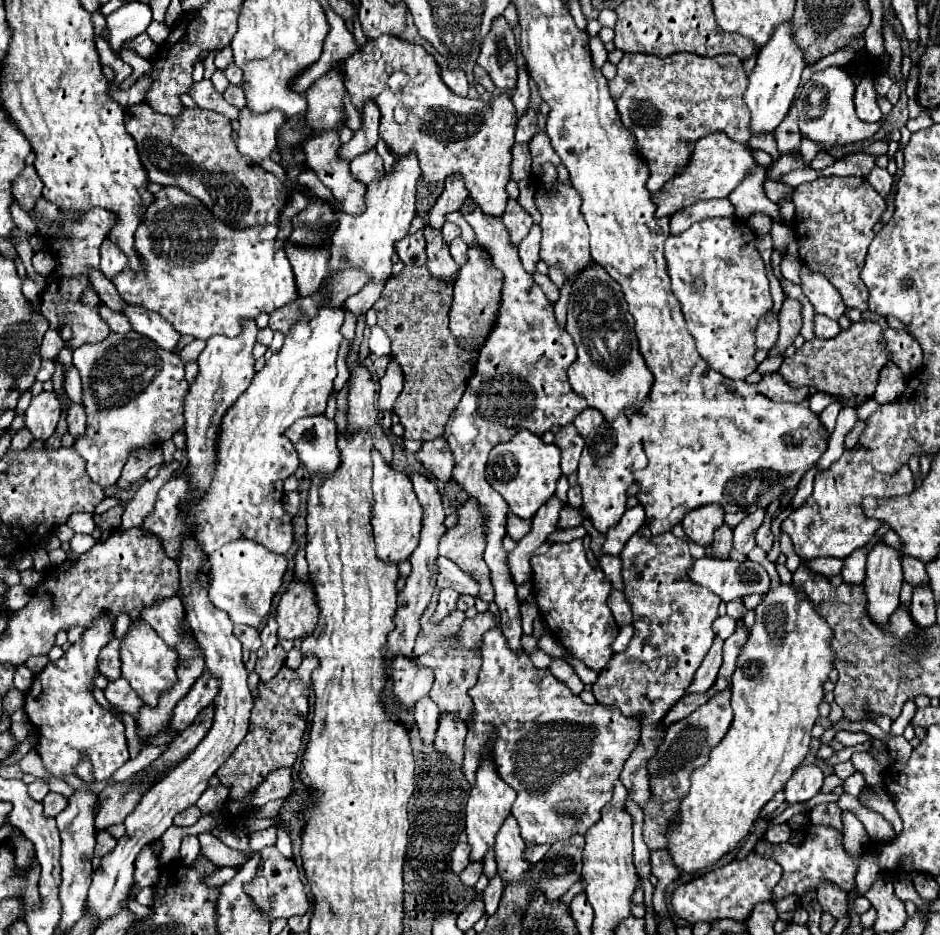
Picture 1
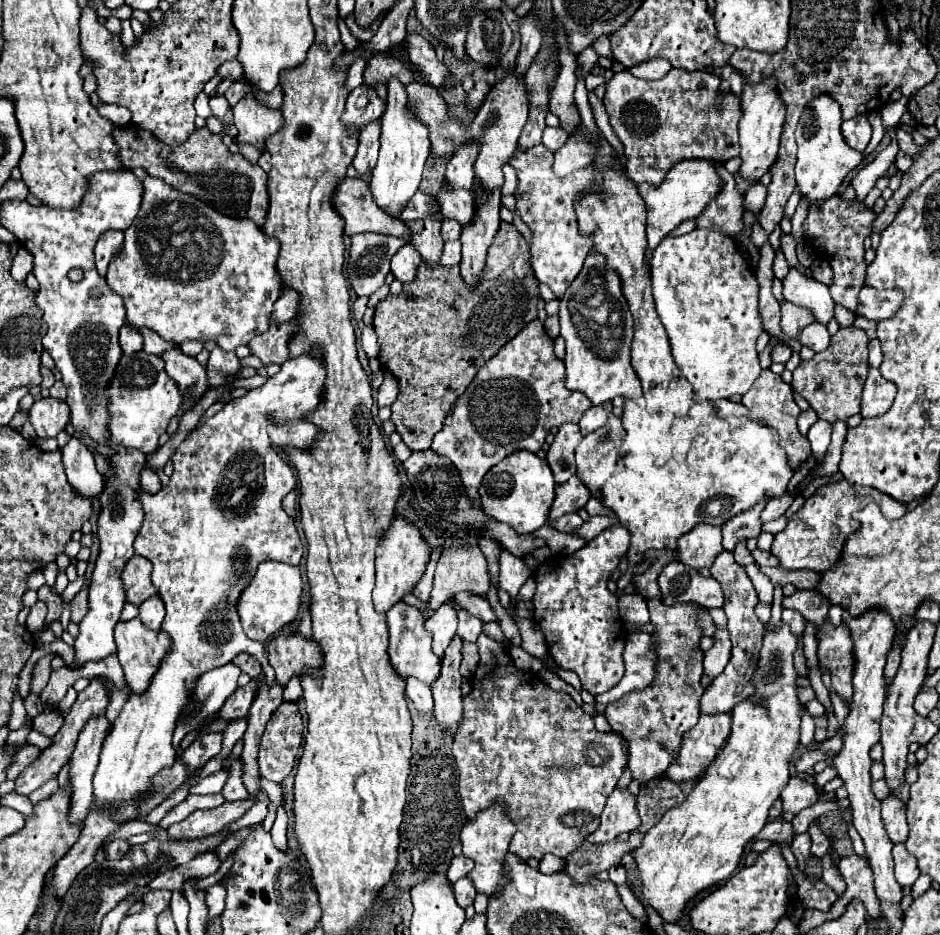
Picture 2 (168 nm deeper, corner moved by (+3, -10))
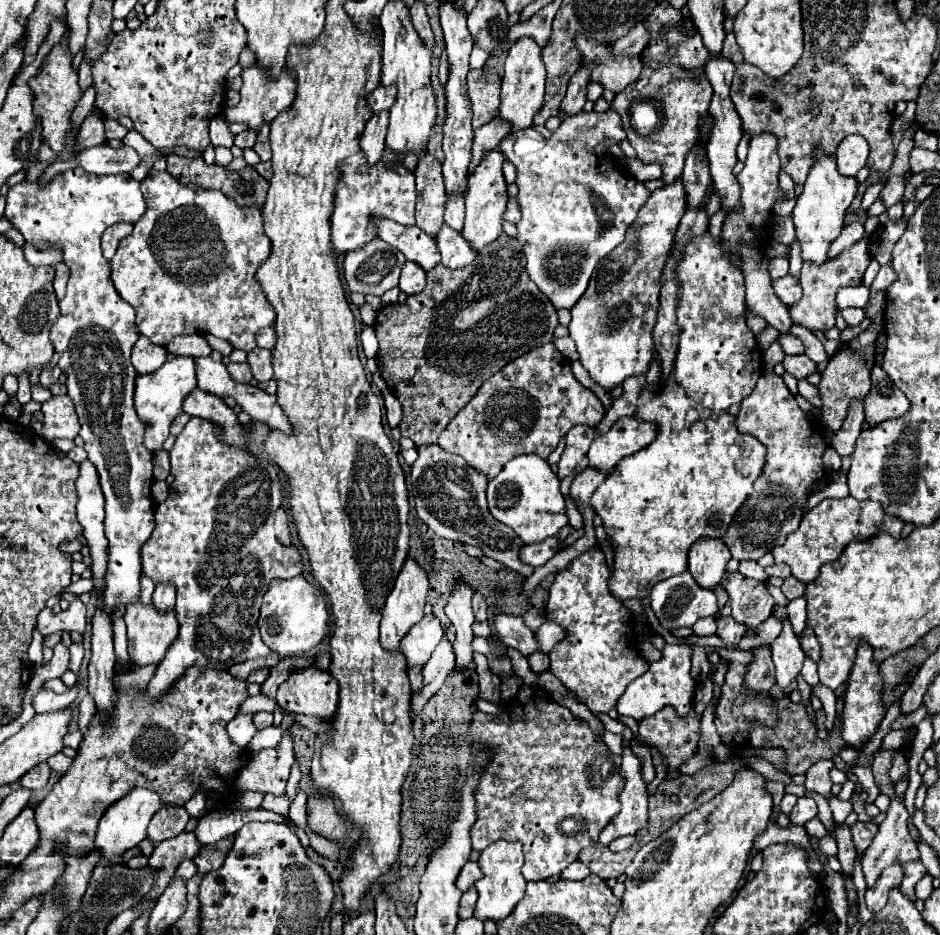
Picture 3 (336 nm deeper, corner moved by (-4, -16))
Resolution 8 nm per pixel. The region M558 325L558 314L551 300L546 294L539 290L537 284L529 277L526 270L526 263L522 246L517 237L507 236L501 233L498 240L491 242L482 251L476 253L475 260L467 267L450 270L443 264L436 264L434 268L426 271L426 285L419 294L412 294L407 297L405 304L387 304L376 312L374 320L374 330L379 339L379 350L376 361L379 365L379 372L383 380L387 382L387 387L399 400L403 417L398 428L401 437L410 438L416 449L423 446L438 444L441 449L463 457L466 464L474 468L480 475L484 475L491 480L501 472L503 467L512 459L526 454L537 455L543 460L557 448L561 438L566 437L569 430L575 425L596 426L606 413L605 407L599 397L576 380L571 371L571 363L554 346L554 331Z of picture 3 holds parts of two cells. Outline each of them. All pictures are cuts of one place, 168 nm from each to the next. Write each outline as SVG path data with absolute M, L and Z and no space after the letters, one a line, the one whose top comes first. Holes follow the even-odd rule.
M501 233L498 240L494 240L486 248L483 248L482 251L476 253L475 260L467 267L450 270L450 268L439 263L434 268L431 268L431 270L426 271L426 285L424 290L419 292L419 294L412 294L407 297L405 304L397 303L383 306L376 312L376 318L374 324L372 324L377 339L379 339L379 350L376 356L376 361L379 365L378 371L383 376L383 380L387 382L386 384L389 390L395 394L402 406L403 417L398 426L401 437L413 440L416 449L438 444L438 438L441 432L457 416L459 410L462 410L471 401L471 398L477 394L483 382L491 378L496 372L499 372L499 370L502 370L503 366L507 365L508 362L516 360L517 357L523 355L523 353L530 352L533 348L552 342L555 338L554 331L557 325L558 314L553 303L551 303L551 300L548 300L542 290L539 290L537 284L534 284L533 280L529 277L529 273L527 273L522 246L517 237L507 236L507 234Z
M552 342L533 348L530 352L511 360L502 370L483 382L477 394L471 398L457 416L447 424L438 438L441 449L463 457L466 464L480 475L491 480L512 459L526 454L537 455L543 460L557 448L561 438L566 437L575 425L596 426L606 413L599 397L576 380L571 363Z

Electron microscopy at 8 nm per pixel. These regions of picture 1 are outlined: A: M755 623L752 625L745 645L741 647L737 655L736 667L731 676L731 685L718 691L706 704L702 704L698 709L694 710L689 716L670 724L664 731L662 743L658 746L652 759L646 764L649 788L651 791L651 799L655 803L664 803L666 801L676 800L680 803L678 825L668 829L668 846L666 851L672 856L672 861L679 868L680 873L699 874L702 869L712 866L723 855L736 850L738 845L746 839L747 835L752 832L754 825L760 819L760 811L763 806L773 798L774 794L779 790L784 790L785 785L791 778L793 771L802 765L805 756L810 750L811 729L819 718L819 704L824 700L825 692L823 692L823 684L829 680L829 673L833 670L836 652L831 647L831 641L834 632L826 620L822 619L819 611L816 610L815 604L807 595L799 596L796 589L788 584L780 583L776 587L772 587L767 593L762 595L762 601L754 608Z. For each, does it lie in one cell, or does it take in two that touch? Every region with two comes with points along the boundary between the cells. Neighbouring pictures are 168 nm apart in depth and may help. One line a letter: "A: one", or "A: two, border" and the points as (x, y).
A: two, border (730, 687), (732, 722), (712, 748), (708, 760), (688, 776), (689, 789), (678, 801)

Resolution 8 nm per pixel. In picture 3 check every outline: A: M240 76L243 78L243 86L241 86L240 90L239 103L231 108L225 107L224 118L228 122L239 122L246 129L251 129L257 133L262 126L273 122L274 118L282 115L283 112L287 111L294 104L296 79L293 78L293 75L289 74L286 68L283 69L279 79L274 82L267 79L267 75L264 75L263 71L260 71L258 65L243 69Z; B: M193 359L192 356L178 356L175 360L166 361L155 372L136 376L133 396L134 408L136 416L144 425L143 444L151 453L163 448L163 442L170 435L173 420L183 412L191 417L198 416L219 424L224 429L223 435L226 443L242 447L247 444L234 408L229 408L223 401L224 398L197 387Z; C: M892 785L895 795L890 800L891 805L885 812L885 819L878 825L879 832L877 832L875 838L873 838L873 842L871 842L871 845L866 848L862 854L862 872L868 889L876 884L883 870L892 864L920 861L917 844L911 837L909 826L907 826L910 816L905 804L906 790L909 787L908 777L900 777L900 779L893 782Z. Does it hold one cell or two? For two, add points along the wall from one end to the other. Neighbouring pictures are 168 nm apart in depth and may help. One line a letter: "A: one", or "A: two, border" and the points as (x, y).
A: one
B: two, border (196, 387), (182, 400), (181, 409), (183, 411)
C: one

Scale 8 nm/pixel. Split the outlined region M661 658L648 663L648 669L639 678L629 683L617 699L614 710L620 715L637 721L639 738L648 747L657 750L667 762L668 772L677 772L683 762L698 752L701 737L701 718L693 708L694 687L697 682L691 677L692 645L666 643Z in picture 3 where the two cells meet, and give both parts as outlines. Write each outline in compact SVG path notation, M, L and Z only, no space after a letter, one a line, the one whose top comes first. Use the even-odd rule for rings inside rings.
M666 643L661 651L661 658L648 663L648 669L639 678L629 683L623 694L617 699L614 710L620 715L641 720L646 716L656 714L659 709L670 705L680 716L687 715L693 708L694 687L697 682L691 677L692 645L687 643Z
M667 705L659 709L656 714L643 717L637 721L639 738L641 738L648 747L657 750L657 752L661 754L663 760L667 762L668 772L677 772L683 762L689 760L698 752L698 743L701 737L701 718L702 716L699 716L694 709L689 710L687 715L680 716L675 708Z

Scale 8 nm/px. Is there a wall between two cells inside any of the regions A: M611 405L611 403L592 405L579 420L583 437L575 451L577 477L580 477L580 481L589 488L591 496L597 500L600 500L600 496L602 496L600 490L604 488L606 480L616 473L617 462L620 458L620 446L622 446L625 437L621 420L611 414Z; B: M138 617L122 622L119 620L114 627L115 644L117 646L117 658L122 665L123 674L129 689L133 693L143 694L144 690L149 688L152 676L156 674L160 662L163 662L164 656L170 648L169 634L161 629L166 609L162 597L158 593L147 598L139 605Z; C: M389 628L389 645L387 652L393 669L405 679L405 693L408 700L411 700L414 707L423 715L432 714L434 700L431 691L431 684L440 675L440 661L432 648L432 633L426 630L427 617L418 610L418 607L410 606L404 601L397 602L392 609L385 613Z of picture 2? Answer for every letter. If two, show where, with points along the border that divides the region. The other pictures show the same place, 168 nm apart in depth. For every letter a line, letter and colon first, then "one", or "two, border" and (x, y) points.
A: two, border (611, 414), (602, 425), (583, 435)
B: two, border (139, 617), (148, 628), (156, 631), (160, 630)
C: two, border (405, 679), (408, 676), (412, 676), (430, 685)

